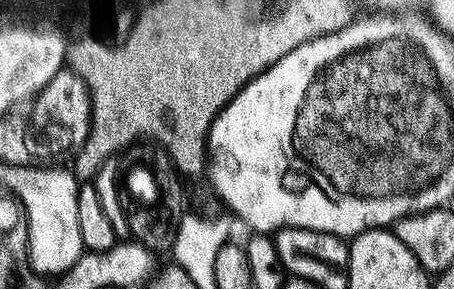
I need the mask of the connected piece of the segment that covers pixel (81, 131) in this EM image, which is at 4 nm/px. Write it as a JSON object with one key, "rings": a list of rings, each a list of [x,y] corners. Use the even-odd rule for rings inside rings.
{"rings":[[[62,68],[53,79],[41,90],[39,94],[32,98],[33,110],[29,113],[30,129],[25,129],[18,135],[17,157],[21,163],[41,163],[44,157],[69,157],[72,158],[80,149],[89,134],[89,122],[91,120],[91,110],[89,107],[89,89],[83,83],[79,75],[75,75],[72,69]]]}

